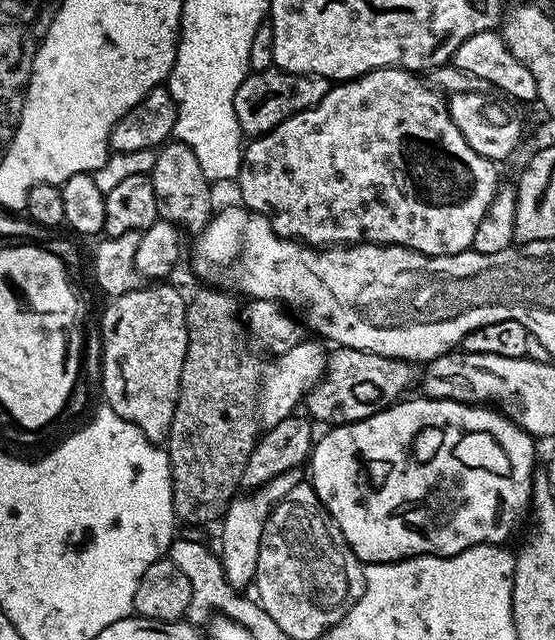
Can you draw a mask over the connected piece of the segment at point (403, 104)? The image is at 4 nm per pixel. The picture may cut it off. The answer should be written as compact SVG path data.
M386 66L382 70L373 70L348 82L331 85L330 91L312 108L284 120L272 132L255 138L245 147L242 166L238 170L236 185L242 193L241 205L256 214L262 214L270 222L281 238L293 238L307 246L325 248L339 244L357 244L359 242L376 242L384 246L403 246L421 254L448 256L471 249L474 245L476 228L492 204L492 196L498 190L499 168L493 161L480 156L461 135L460 128L453 123L449 114L447 99L435 87L422 82L417 73L403 70L397 66Z

